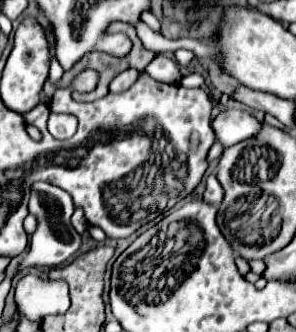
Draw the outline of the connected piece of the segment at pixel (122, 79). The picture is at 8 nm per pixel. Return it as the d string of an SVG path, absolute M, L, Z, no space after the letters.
M128 68L124 70L122 74L118 74L110 84L108 84L108 90L110 92L122 92L122 90L128 90L138 78L138 72L134 68Z

